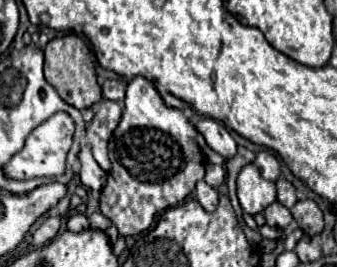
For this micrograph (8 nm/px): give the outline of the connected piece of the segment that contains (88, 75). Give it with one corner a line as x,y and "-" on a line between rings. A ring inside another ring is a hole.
77,34
59,36
47,44
47,48
45,48
45,80
59,92
59,96
67,104
71,104
79,110
91,108
101,102
101,86
97,84
91,50

